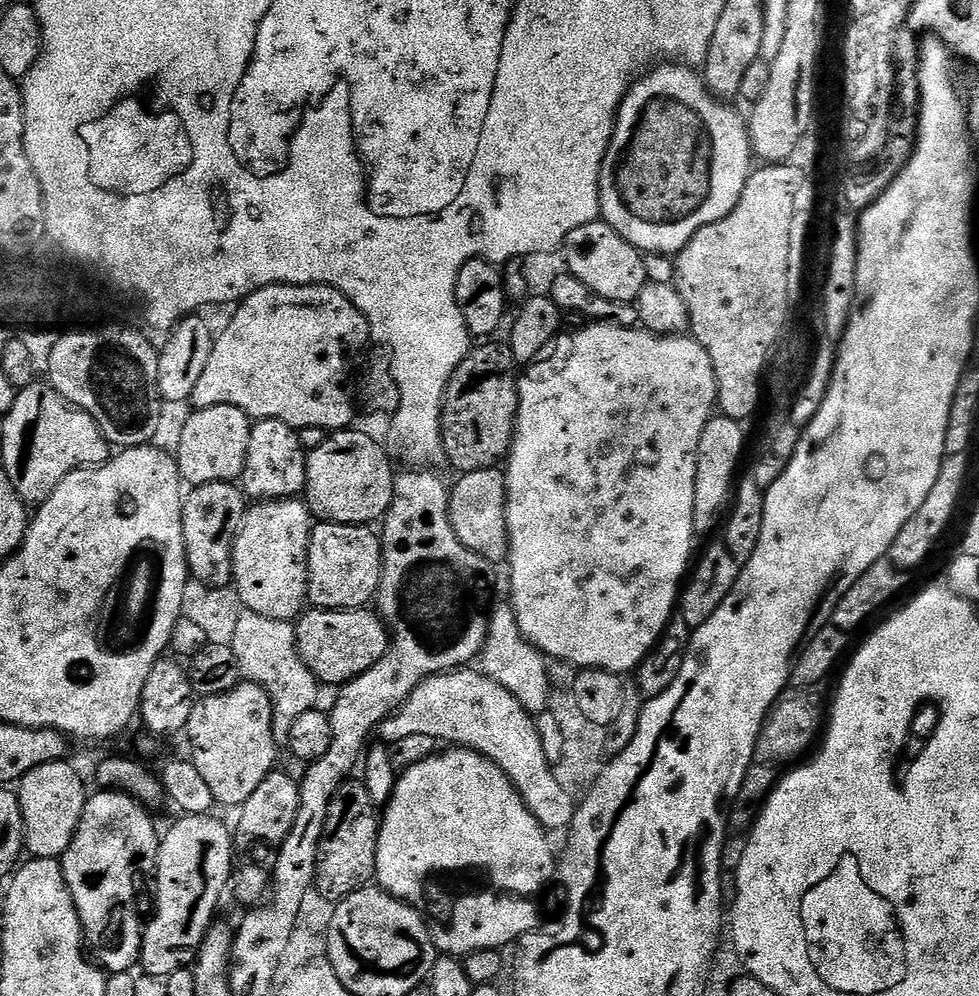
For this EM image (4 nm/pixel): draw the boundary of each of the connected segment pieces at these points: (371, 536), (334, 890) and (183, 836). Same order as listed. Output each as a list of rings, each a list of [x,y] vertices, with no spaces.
[[[320,522],[308,539],[308,595],[312,608],[362,608],[373,603],[380,585],[380,536],[362,524]]]
[[[363,779],[345,780],[330,798],[330,806],[326,810],[326,822],[322,830],[322,838],[318,842],[315,891],[317,893],[320,891],[326,899],[332,900],[331,902],[339,902],[351,892],[357,892],[359,888],[371,885],[376,880],[376,839],[379,833],[378,805],[370,802],[370,794]]]
[[[187,814],[181,815],[180,821],[169,830],[168,833],[163,833],[160,836],[160,848],[156,851],[154,863],[156,863],[156,913],[152,916],[152,921],[145,923],[142,928],[142,939],[140,942],[140,958],[138,961],[139,967],[143,969],[147,975],[153,978],[166,978],[174,970],[179,968],[189,967],[193,963],[194,953],[199,948],[200,943],[204,941],[204,935],[208,933],[209,928],[214,923],[212,915],[216,912],[216,907],[220,904],[220,895],[223,894],[224,888],[229,887],[234,869],[234,861],[232,862],[232,836],[228,833],[228,828],[220,820],[215,820],[215,815],[207,816],[190,816]]]

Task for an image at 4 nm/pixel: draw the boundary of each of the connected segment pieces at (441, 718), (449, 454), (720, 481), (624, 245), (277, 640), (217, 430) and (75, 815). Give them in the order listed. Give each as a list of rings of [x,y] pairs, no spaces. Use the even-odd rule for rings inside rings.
[[[465,666],[427,676],[378,726],[379,739],[385,745],[393,746],[411,736],[429,736],[432,740],[445,740],[443,743],[448,746],[473,748],[504,771],[530,814],[534,814],[545,830],[556,834],[567,829],[576,813],[568,802],[573,793],[566,791],[552,773],[552,765],[542,746],[541,729],[538,724],[536,728],[533,715],[525,710],[518,698],[514,698],[514,694],[510,694],[510,690],[498,686],[498,682],[484,675],[483,671],[472,670]]]
[[[484,342],[473,347],[462,363],[454,369],[444,392],[444,409],[440,412],[440,433],[444,443],[447,463],[452,463],[457,473],[495,468],[507,457],[508,447],[512,444],[512,435],[516,429],[516,411],[518,410],[518,368],[507,347],[499,348],[496,342]]]
[[[716,414],[706,422],[706,430],[702,430],[702,438],[698,442],[698,466],[694,482],[694,526],[697,533],[703,534],[715,526],[720,511],[722,516],[733,495],[734,481],[737,479],[736,467],[739,466],[740,455],[744,452],[744,427],[741,421]]]
[[[603,219],[590,222],[586,226],[578,226],[578,230],[570,230],[564,239],[562,253],[567,271],[578,278],[594,294],[611,300],[617,305],[631,305],[642,294],[642,290],[649,284],[646,274],[645,253],[639,252],[618,230],[604,223]]]
[[[243,609],[238,618],[236,631],[230,642],[238,661],[241,677],[251,684],[261,685],[271,700],[271,729],[277,749],[287,749],[290,726],[295,718],[313,709],[316,695],[321,688],[316,675],[297,652],[296,630],[291,621],[265,618]]]
[[[215,404],[198,408],[184,420],[180,428],[180,441],[174,447],[180,478],[185,485],[209,484],[210,482],[239,481],[246,466],[246,450],[250,446],[253,421],[238,406]]]
[[[67,759],[51,760],[30,770],[18,781],[18,795],[22,822],[24,823],[24,847],[29,857],[55,860],[63,857],[64,851],[76,833],[78,822],[84,813],[84,804],[89,793],[84,792],[84,780]]]

